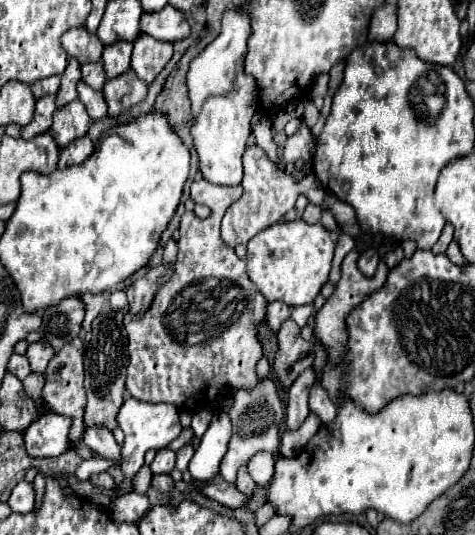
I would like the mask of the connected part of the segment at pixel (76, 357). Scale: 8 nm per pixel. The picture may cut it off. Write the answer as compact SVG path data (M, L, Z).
M73 339L71 343L67 343L59 353L55 353L55 357L51 359L47 371L45 371L45 387L43 387L43 399L45 403L51 407L53 413L59 415L69 415L73 419L71 425L71 443L73 449L83 457L89 459L93 455L93 451L81 441L85 425L83 425L83 411L85 411L85 389L83 389L83 343L81 339Z

